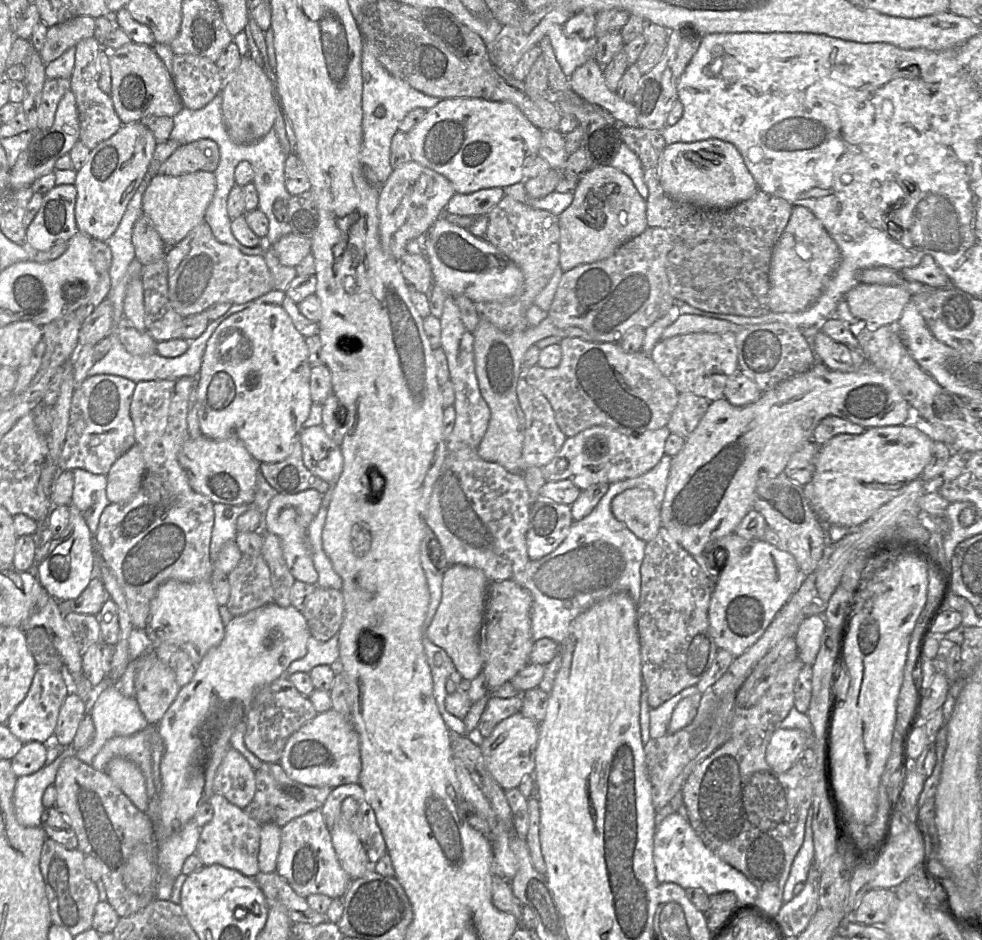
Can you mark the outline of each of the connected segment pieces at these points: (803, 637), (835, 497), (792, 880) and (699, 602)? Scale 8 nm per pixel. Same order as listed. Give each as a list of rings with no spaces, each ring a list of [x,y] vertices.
[[[813,615],[801,622],[794,636],[797,655],[804,664],[812,665],[821,646],[826,630],[823,615]]]
[[[916,418],[903,425],[868,428],[858,435],[838,434],[818,447],[813,477],[803,487],[805,496],[823,524],[858,526],[883,504],[897,496],[908,483],[921,476],[931,459],[932,448],[933,440],[925,432],[923,423]]]
[[[813,807],[808,809],[808,814],[805,823],[805,833],[803,843],[797,852],[791,865],[788,879],[784,885],[782,901],[789,902],[793,897],[793,889],[798,883],[805,883],[809,869],[814,860],[814,847],[812,839],[812,818]]]
[[[661,526],[655,538],[646,543],[640,572],[637,629],[642,678],[649,706],[656,708],[683,689],[696,686],[719,649],[710,633],[708,619],[711,581],[664,527]]]

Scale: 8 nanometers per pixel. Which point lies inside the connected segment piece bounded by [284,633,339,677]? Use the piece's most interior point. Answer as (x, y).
(318, 653)

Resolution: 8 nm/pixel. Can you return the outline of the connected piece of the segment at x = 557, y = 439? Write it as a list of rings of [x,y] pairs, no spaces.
[[[523,376],[517,382],[516,394],[525,417],[525,432],[522,447],[523,472],[528,467],[543,468],[556,456],[567,436],[559,428],[549,401],[539,390],[529,385]]]

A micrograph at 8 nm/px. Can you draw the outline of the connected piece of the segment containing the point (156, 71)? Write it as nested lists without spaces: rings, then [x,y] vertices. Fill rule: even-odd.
[[[133,41],[110,52],[111,98],[122,124],[142,121],[145,117],[175,117],[183,108],[174,81],[165,64],[149,45]]]

